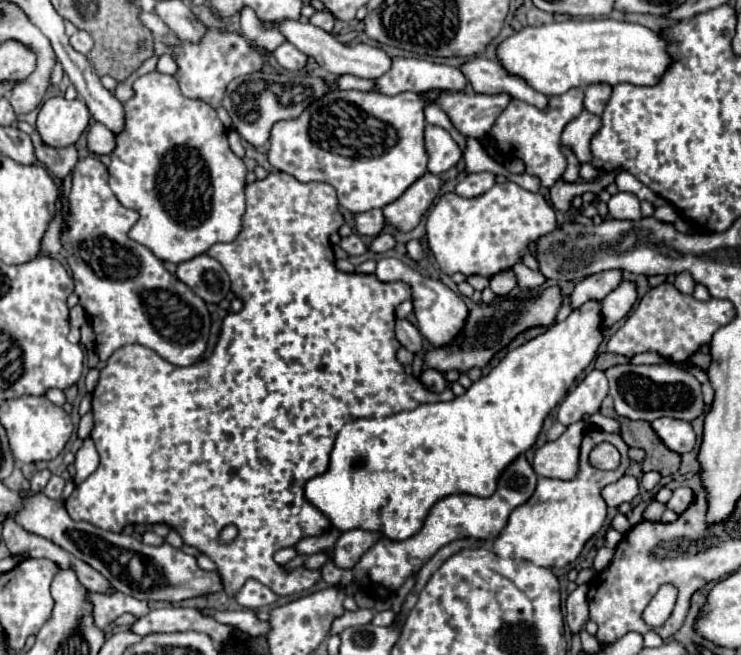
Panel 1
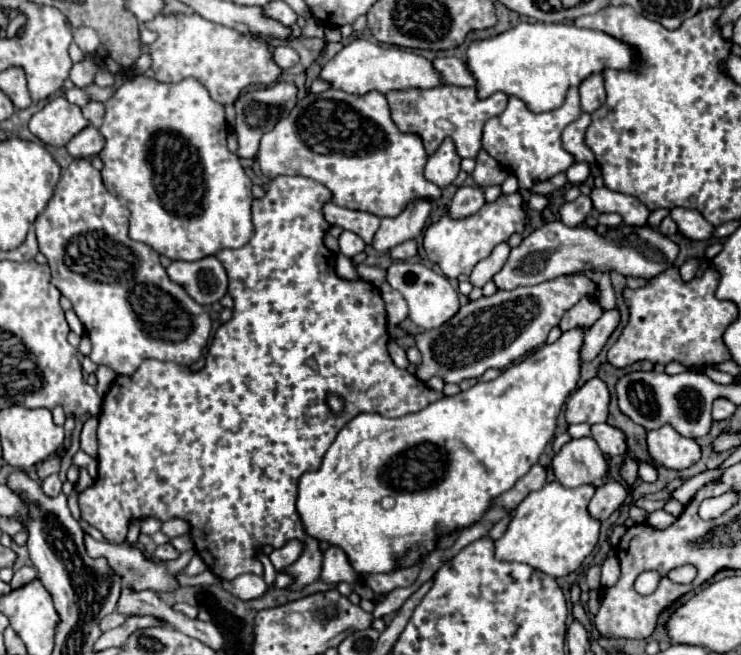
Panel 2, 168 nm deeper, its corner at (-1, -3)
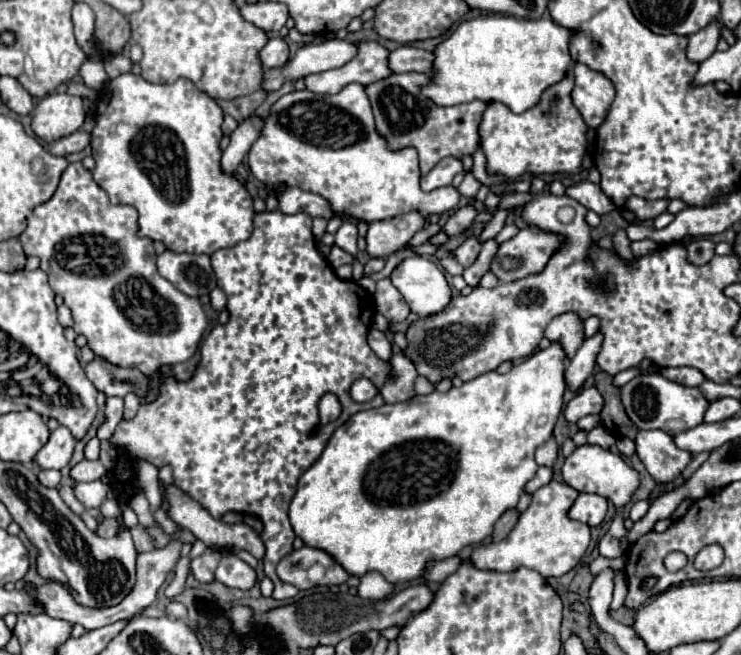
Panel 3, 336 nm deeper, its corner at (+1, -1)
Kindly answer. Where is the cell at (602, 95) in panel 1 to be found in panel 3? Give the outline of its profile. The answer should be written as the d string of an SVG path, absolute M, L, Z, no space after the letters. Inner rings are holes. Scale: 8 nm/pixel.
M579 62L573 66L573 72L575 72L573 102L581 112L585 124L597 130L607 118L609 106L615 98L615 86L605 74L595 72Z

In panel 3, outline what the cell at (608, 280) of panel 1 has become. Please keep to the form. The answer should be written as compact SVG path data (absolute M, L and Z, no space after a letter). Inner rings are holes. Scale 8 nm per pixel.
M561 314L549 322L545 336L551 342L559 342L563 346L565 358L571 360L583 344L583 322L577 318L577 314Z

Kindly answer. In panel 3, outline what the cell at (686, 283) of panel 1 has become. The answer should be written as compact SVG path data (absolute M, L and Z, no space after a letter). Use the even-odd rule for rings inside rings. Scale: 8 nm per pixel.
M695 238L689 246L689 262L693 264L707 264L715 256L715 242L711 238Z

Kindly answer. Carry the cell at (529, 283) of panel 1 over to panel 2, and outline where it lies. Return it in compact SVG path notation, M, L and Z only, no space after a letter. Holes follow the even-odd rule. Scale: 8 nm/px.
M499 244L497 248L495 248L495 252L491 252L491 256L487 258L487 260L481 260L475 268L473 268L473 272L469 274L469 282L473 284L473 286L477 286L477 288L483 288L485 286L485 282L489 282L501 268L503 268L503 264L507 262L507 258L509 258L509 244Z

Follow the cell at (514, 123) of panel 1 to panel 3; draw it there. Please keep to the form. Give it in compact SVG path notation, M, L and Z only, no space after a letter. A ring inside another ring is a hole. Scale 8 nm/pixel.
M567 72L563 80L551 84L543 92L543 98L537 102L537 106L521 114L513 114L507 106L501 106L501 102L489 102L487 110L483 112L481 124L479 124L481 150L487 158L487 172L503 174L511 180L515 180L517 176L525 172L529 174L577 174L581 172L581 160L587 150L587 126L579 110L573 106L571 90L573 90L573 72Z

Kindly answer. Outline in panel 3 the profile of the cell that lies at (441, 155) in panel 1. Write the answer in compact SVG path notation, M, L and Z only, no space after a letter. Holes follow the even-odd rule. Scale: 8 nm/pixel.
M443 158L427 176L421 178L421 190L431 192L439 186L449 186L459 172L463 172L463 164L457 158Z

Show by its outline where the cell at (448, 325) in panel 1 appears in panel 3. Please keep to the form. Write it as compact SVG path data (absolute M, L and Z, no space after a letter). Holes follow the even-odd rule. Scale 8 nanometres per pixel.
M423 256L401 260L391 272L391 282L403 294L411 312L421 318L441 312L451 300L443 270Z

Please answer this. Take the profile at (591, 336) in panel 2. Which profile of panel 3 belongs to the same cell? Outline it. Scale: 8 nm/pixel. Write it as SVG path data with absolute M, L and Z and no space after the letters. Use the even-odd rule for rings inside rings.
M595 334L593 338L589 338L581 344L575 358L569 362L569 368L565 368L565 384L569 390L577 392L583 388L585 380L593 374L595 358L597 358L599 350L601 350L601 334Z

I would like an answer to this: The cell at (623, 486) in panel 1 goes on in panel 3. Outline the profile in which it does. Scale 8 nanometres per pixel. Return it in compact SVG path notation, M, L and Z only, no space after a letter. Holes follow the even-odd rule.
M579 494L573 506L569 508L571 520L577 520L589 526L601 524L605 514L607 514L607 498L601 498L597 494Z

